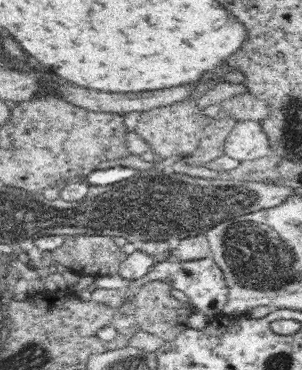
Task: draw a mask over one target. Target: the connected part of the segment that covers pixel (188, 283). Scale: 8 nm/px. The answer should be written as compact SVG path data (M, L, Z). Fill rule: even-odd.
M201 258L192 261L180 261L177 259L158 259L155 261L153 268L141 280L142 285L154 280L169 278L172 281L172 288L182 291L190 298L193 305L202 314L208 318L223 313L224 305L229 296L229 289L226 285L223 272L216 264L213 258Z

